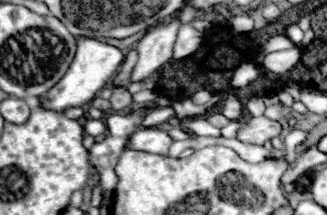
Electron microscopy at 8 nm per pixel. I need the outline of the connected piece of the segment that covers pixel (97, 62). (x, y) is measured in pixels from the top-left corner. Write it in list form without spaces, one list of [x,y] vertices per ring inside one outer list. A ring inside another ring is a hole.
[[[76,38],[78,42],[78,50],[76,56],[68,68],[68,72],[64,74],[64,78],[60,80],[60,84],[56,84],[56,88],[52,88],[52,92],[46,94],[46,98],[42,98],[42,106],[44,108],[52,108],[52,110],[66,110],[72,106],[84,106],[88,104],[104,86],[108,80],[112,80],[122,62],[124,62],[124,54],[120,48],[94,40],[94,38]]]

